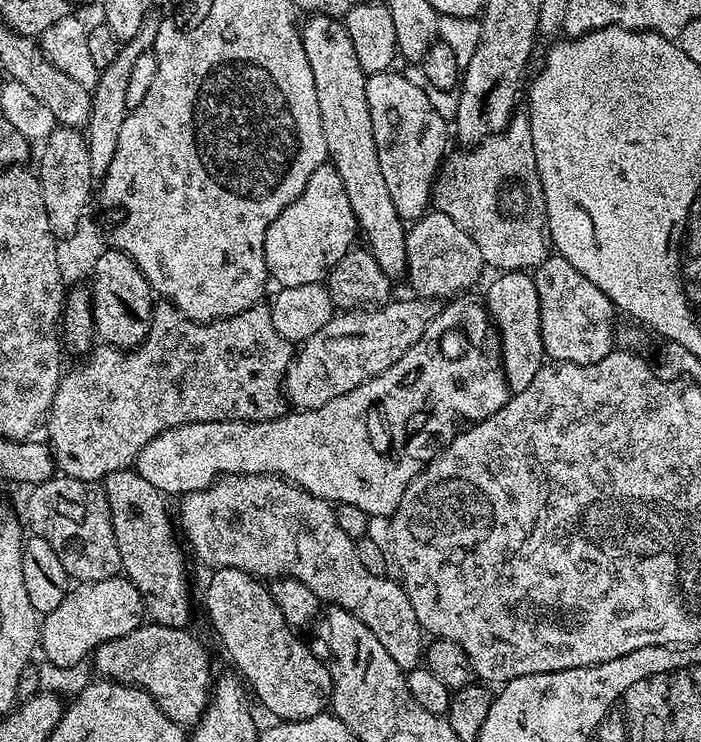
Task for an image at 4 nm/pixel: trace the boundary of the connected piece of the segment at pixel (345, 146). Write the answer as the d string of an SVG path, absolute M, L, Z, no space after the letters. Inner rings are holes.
M312 14L303 21L300 36L304 40L306 59L310 61L310 70L314 70L314 90L318 90L318 110L322 114L322 134L326 134L328 160L338 170L342 186L346 186L346 198L350 198L350 210L354 210L356 227L368 241L366 247L374 262L388 277L403 277L406 272L406 221L399 216L390 196L378 162L378 149L374 142L374 127L371 125L370 106L367 105L366 84L368 76L358 63L350 34L344 28L343 19L334 16Z

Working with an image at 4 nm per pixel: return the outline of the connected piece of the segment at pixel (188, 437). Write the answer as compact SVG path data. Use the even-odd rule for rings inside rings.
M456 298L445 303L430 326L426 326L422 338L418 338L418 342L414 342L414 346L410 346L410 350L406 350L390 370L362 382L362 386L350 390L350 394L342 394L342 398L334 398L334 402L326 402L326 406L321 408L288 410L276 420L263 420L257 424L248 420L179 424L142 446L134 470L142 474L150 486L175 498L209 488L221 476L282 476L333 505L358 506L358 510L366 510L369 517L391 517L398 502L402 502L402 494L406 494L406 486L410 486L425 464L440 455L446 441L453 435L452 423L460 419L468 420L464 422L484 420L502 410L509 398L498 351L500 339L492 317L482 310L481 301L479 304L476 300L464 299L468 298ZM459 324L480 324L481 352L464 352L457 360L451 360L440 349L440 335L447 328L456 328Z

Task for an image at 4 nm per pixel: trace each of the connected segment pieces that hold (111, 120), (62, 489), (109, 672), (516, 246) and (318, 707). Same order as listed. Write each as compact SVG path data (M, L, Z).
M149 10L146 18L142 18L142 26L138 26L138 34L121 43L118 54L114 54L114 62L110 62L110 66L100 70L98 86L91 89L92 109L86 125L86 139L93 181L103 181L110 166L110 158L114 158L114 149L118 146L118 130L122 130L122 122L126 122L130 111L126 106L126 85L130 82L130 73L134 70L134 62L139 55L153 51L161 19L161 13Z
M56 474L52 479L35 485L29 492L32 493L24 504L24 512L28 515L27 527L32 527L31 535L50 542L62 566L66 566L68 577L81 584L89 584L121 575L110 502L106 502L106 494L99 483Z
M155 622L141 623L140 627L130 630L130 634L122 634L122 638L114 638L110 642L100 644L94 653L94 668L103 679L115 680L118 684L129 684L131 688L141 688L146 694L150 694L150 698L162 710L162 714L166 714L166 718L170 718L176 724L181 726L195 726L202 718L204 709L207 708L210 699L210 693L214 687L214 671L212 672L212 656L204 649L203 644L196 636L191 636L191 631L185 628L170 628L162 626Z
M513 115L511 122L503 131L496 135L488 136L482 143L471 145L469 148L460 148L460 151L451 151L442 161L441 166L436 174L434 184L432 186L431 205L435 211L446 214L447 217L453 219L466 234L470 236L478 246L478 250L482 251L485 265L496 267L499 271L523 271L532 270L540 265L542 261L550 254L550 237L548 234L548 215L545 208L545 194L542 190L541 176L538 174L537 159L534 155L533 131L529 128L529 120L527 115Z
M218 568L211 573L212 577L208 580L208 589L204 592L204 608L208 611L208 616L212 619L212 628L216 631L216 636L220 639L220 644L224 647L226 655L232 659L232 664L237 673L242 677L245 685L250 689L251 695L260 699L260 704L266 711L280 722L289 720L309 720L312 716L321 715L329 707L332 699L332 674L329 665L323 660L319 660L314 653L311 652L309 645L303 640L300 641L294 629L287 624L286 619L282 616L282 612L274 602L269 592L269 585L261 582L257 577L246 574L242 570L234 570L233 568Z

